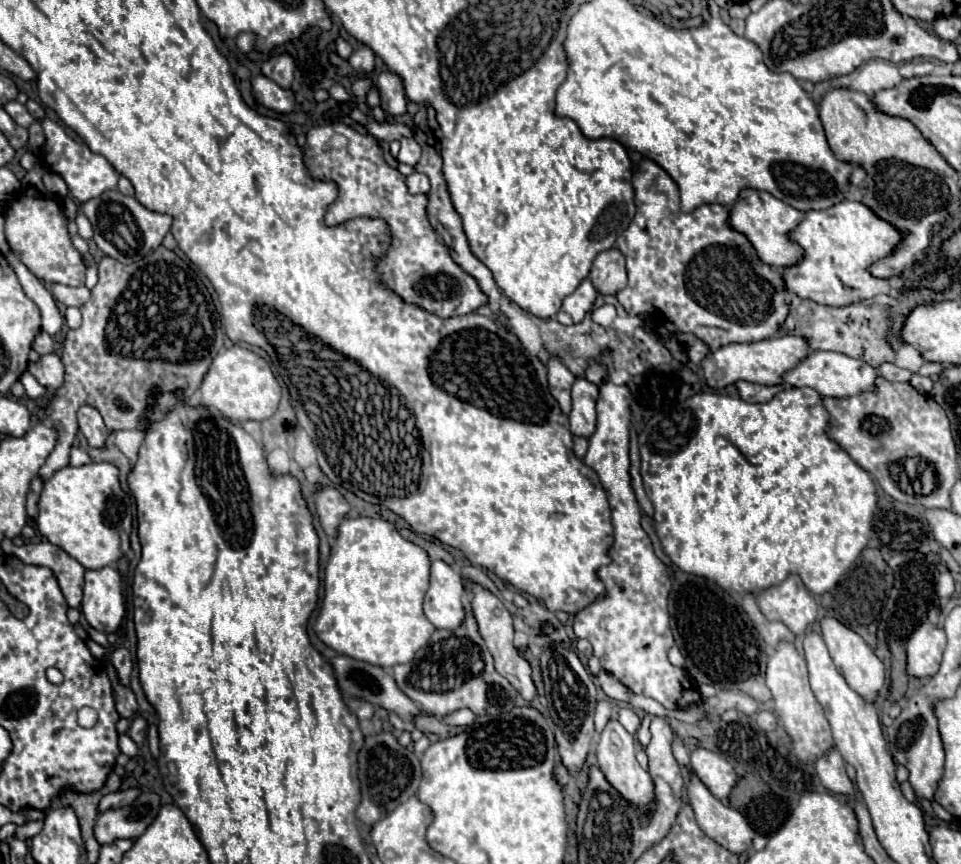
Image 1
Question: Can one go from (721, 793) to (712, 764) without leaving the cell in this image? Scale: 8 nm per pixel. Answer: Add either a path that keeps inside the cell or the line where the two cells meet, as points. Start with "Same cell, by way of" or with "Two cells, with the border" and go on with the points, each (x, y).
Same cell, by way of (718, 778)

